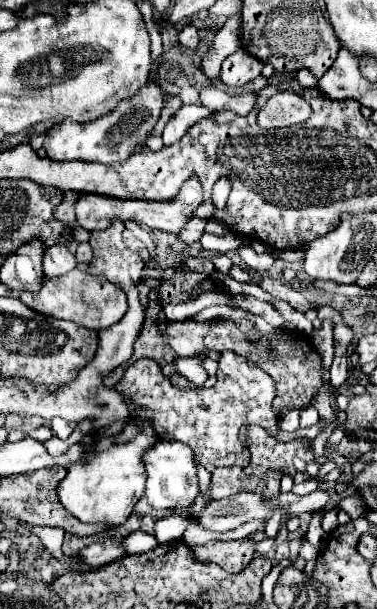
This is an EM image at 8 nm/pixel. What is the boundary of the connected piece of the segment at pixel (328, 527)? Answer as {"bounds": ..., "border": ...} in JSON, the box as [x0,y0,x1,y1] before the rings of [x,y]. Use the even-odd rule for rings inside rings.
{"bounds":[322,507,340,533],"border":[[[334,507],[332,511],[328,511],[328,513],[324,515],[324,521],[322,521],[322,529],[324,529],[326,533],[330,533],[330,531],[334,531],[334,529],[338,527],[338,519],[336,519],[338,511],[340,511],[340,507]]]}

